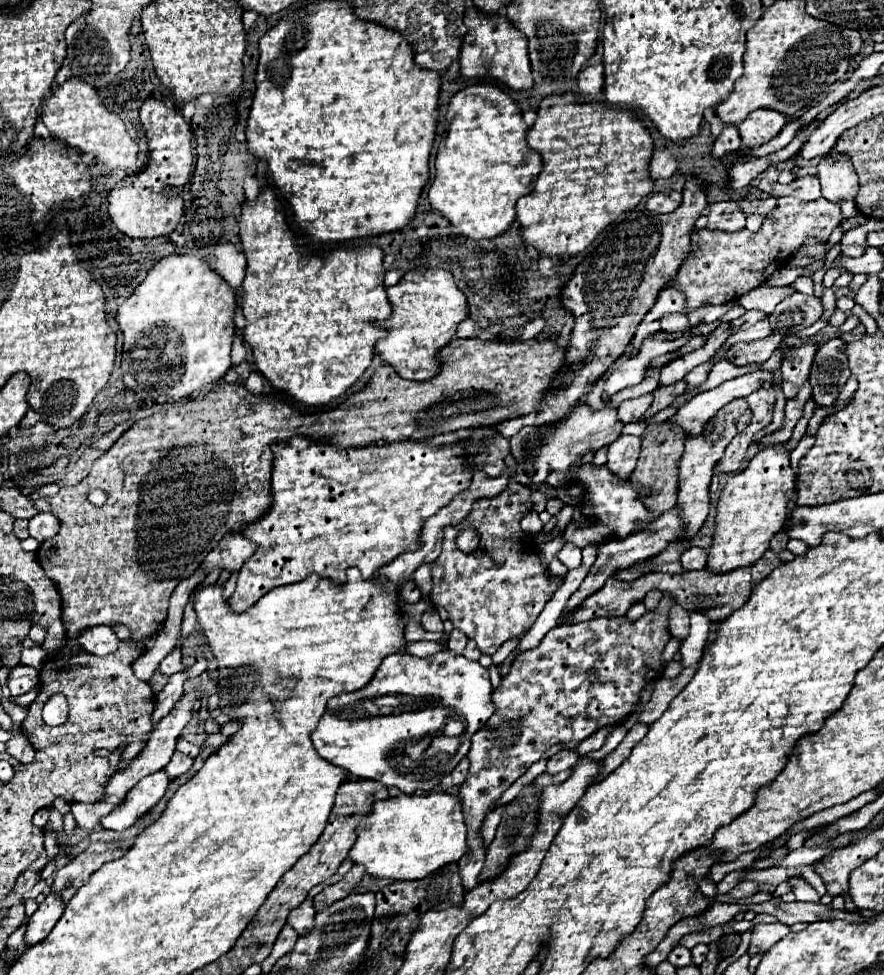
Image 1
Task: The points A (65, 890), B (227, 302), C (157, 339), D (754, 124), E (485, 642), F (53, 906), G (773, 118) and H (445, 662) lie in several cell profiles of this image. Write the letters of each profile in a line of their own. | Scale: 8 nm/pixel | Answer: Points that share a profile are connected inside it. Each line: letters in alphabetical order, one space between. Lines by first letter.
A
B C
D G
E
F
H

